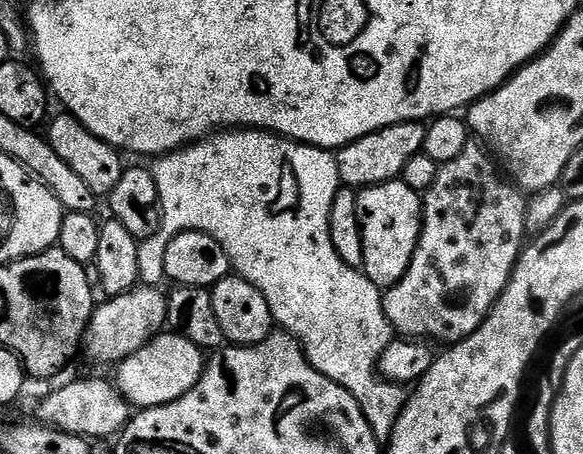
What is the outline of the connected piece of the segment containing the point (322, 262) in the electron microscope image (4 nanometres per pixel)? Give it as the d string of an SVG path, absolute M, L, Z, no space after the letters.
M236 128L234 130L220 130L210 136L203 137L198 142L192 142L186 148L178 148L175 152L169 152L166 156L160 156L154 161L153 171L157 182L157 194L159 195L159 230L148 240L142 241L139 246L139 279L144 285L151 286L156 283L155 276L164 275L163 263L165 262L166 247L169 246L172 237L182 232L204 232L217 240L221 249L225 250L231 263L234 275L239 276L245 282L258 290L265 298L267 308L271 312L271 319L279 324L286 335L294 338L308 362L325 378L337 382L361 406L369 426L380 438L390 437L393 426L401 414L403 405L407 403L408 393L404 385L394 384L379 373L379 355L387 348L392 340L393 329L387 322L387 316L383 312L383 292L366 276L362 270L341 262L337 250L333 250L333 238L329 238L329 210L333 206L333 198L339 193L341 181L339 167L335 156L328 149L315 148L311 144L300 144L297 140L288 140L286 136L276 136L274 132L264 132L258 128Z

